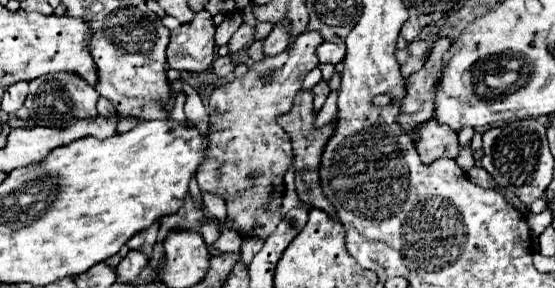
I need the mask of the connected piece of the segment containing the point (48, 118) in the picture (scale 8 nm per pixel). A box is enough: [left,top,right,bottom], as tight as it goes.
[26,73,98,129]

